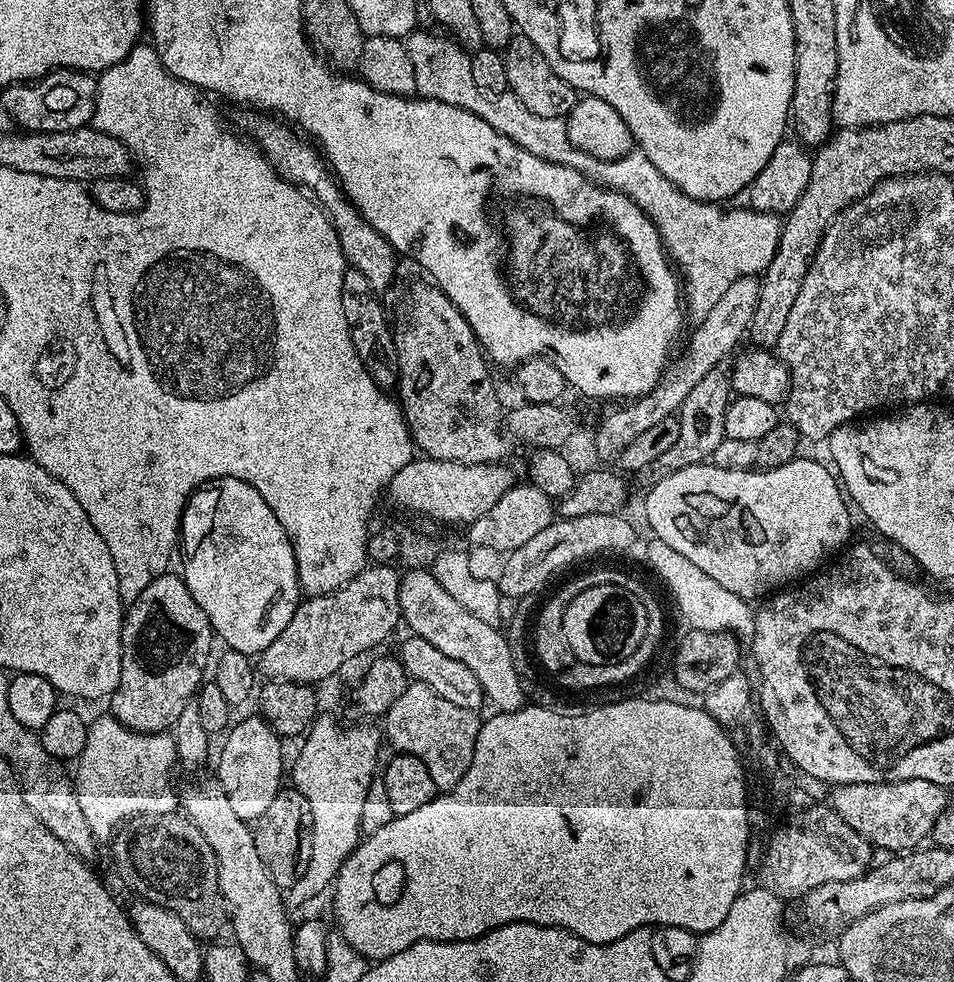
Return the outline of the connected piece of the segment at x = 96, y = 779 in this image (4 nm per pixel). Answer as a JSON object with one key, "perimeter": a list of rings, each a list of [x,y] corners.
{"perimeter":[[[104,714],[96,721],[93,719],[88,725],[86,746],[74,764],[74,783],[78,806],[82,806],[86,826],[90,826],[97,841],[111,841],[117,829],[133,818],[173,815],[178,808],[178,792],[172,789],[172,766],[177,762],[176,743],[168,732],[134,732],[111,714]]]}

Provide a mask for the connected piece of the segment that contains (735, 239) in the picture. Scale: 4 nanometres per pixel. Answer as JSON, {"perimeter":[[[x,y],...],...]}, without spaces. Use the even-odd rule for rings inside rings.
{"perimeter":[[[417,30],[404,40],[406,54],[410,54],[410,62],[414,62],[416,92],[423,99],[470,110],[478,114],[478,118],[490,122],[498,134],[522,146],[522,150],[530,150],[530,154],[536,154],[546,162],[570,166],[595,183],[629,196],[654,222],[671,263],[682,277],[687,311],[692,311],[696,318],[704,317],[714,302],[718,302],[718,298],[722,298],[722,294],[738,282],[738,278],[756,276],[768,267],[780,245],[782,220],[779,215],[753,212],[747,206],[723,212],[719,203],[690,198],[682,194],[682,190],[665,178],[658,166],[654,166],[654,162],[650,162],[650,158],[639,150],[627,152],[616,160],[594,158],[594,154],[588,154],[586,150],[578,150],[568,137],[568,126],[563,119],[541,118],[539,114],[533,114],[510,91],[501,96],[482,94],[482,90],[474,86],[474,78],[470,74],[471,55],[455,39],[436,32]]]}

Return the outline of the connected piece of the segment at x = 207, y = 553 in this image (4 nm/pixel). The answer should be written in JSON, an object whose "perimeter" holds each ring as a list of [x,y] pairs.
{"perimeter":[[[220,476],[216,480],[209,480],[207,484],[201,484],[189,496],[188,504],[184,508],[184,516],[180,519],[178,536],[182,541],[182,552],[184,548],[184,569],[182,569],[184,581],[190,594],[194,594],[194,602],[198,602],[198,606],[202,606],[202,610],[206,610],[213,633],[219,639],[221,636],[228,643],[225,645],[231,651],[241,652],[250,658],[264,652],[266,646],[270,646],[270,642],[274,642],[274,638],[278,638],[278,634],[282,634],[282,630],[286,630],[286,625],[290,622],[290,618],[294,618],[294,610],[300,605],[302,599],[300,579],[296,573],[296,555],[292,549],[292,543],[286,530],[282,530],[282,522],[278,522],[278,518],[274,518],[274,510],[270,510],[270,506],[266,506],[266,498],[262,498],[262,494],[258,494],[258,490],[254,490],[254,486],[250,486],[250,482],[242,482],[238,478]]]}

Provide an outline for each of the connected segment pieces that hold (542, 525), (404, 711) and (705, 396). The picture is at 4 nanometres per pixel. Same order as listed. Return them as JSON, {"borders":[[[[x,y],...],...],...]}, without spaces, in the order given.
{"borders":[[[[520,482],[502,494],[502,498],[498,498],[498,502],[494,502],[486,514],[467,525],[466,532],[470,543],[477,544],[480,548],[489,548],[492,552],[507,554],[518,550],[518,546],[526,546],[530,538],[535,538],[539,532],[546,530],[546,526],[550,526],[557,516],[558,508],[553,497],[538,490],[538,486],[530,482]]],[[[409,683],[408,688],[384,713],[382,722],[382,732],[387,743],[389,740],[397,753],[405,752],[421,760],[426,770],[430,770],[430,778],[434,778],[437,793],[443,794],[458,786],[458,782],[462,782],[462,774],[470,770],[481,717],[462,706],[454,706],[454,702],[446,702],[446,698],[436,694],[430,686]]],[[[723,364],[710,370],[710,373],[706,374],[706,377],[690,390],[676,415],[679,432],[674,446],[670,446],[661,457],[654,458],[647,466],[642,466],[640,470],[632,474],[632,480],[641,490],[652,488],[676,470],[705,463],[711,459],[715,447],[725,437],[725,412],[732,400],[731,389],[731,367]]]]}

